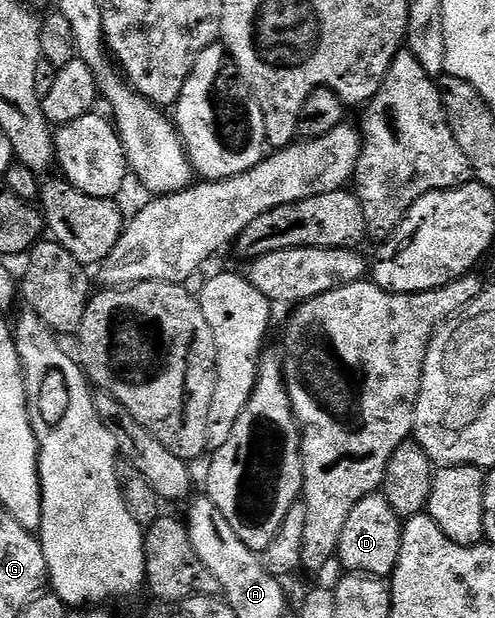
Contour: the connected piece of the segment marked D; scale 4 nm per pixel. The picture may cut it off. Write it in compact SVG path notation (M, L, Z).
M384 493L368 494L355 504L355 508L351 508L351 516L347 516L347 524L343 524L337 549L339 562L346 566L346 571L388 579L399 560L402 525L402 519L397 517L391 504L387 504Z

